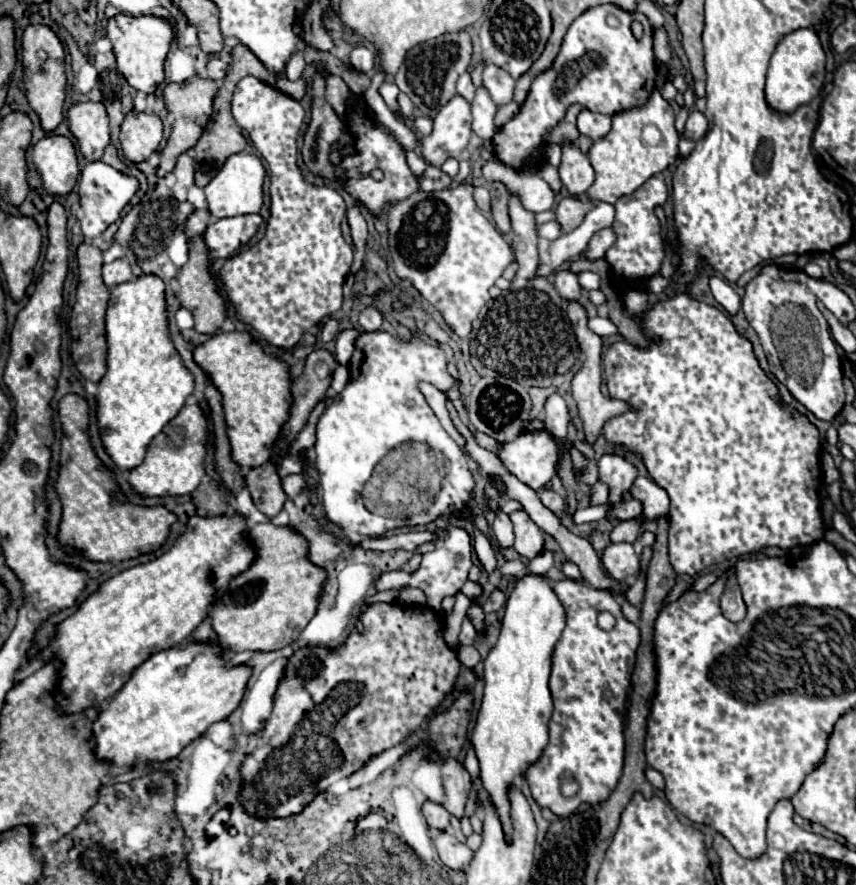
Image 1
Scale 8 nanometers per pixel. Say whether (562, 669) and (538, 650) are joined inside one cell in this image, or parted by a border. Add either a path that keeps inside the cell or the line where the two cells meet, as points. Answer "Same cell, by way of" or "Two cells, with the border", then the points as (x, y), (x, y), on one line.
Two cells, with the border (549, 722), (554, 710), (554, 701), (552, 701), (548, 685), (552, 666), (552, 653), (557, 640), (559, 640), (565, 629), (565, 611), (559, 600)

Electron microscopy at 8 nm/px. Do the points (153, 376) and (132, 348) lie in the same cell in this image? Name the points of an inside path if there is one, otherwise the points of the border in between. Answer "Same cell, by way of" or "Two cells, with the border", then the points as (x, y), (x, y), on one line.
Same cell, by way of (148, 359)

